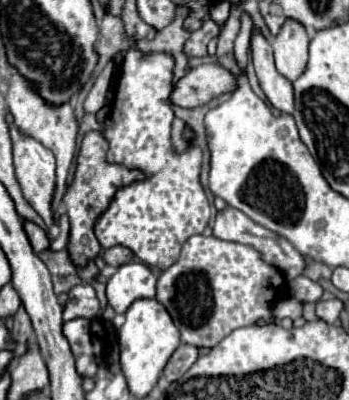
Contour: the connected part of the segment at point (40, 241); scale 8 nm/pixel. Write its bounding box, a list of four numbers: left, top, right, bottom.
[24,219,50,253]

